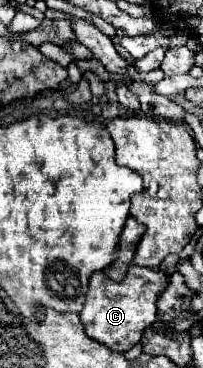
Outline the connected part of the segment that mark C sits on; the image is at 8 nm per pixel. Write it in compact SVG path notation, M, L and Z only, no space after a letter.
M129 265L123 281L113 281L103 271L93 273L81 311L85 333L91 339L107 345L111 351L129 351L135 343L139 343L143 331L157 321L157 297L165 291L167 285L169 279L163 271L153 271L139 265Z

